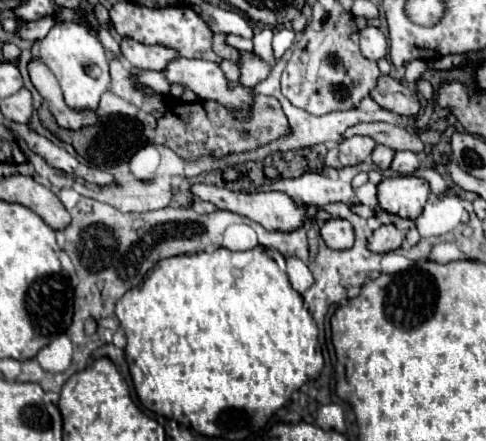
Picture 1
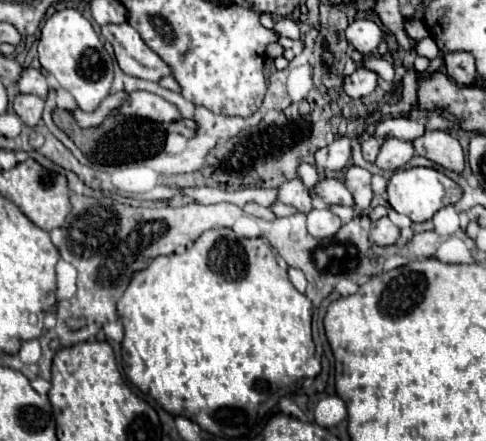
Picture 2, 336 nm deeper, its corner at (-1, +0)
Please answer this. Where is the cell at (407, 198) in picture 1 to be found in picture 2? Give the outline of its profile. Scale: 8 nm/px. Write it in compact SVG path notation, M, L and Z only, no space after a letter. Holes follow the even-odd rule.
M400 168L388 180L388 202L398 212L408 216L412 222L430 220L440 208L454 204L462 198L462 190L434 168Z

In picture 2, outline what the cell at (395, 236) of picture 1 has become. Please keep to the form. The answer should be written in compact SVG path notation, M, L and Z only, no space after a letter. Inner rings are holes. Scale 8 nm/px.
M384 216L384 218L376 220L376 222L372 222L370 236L372 236L372 240L374 240L378 246L390 246L390 244L394 244L394 242L398 240L400 230L398 230L398 226L394 226L394 224L390 222L390 218Z

